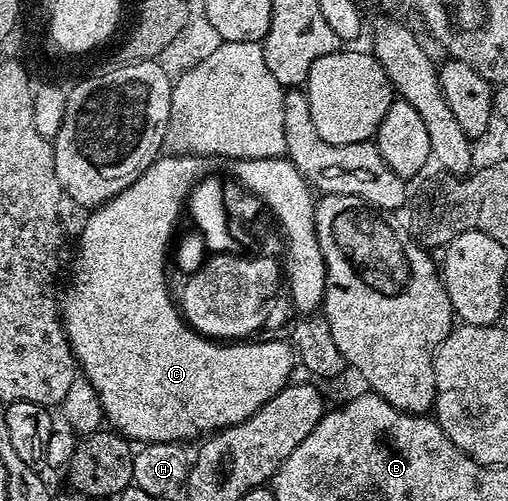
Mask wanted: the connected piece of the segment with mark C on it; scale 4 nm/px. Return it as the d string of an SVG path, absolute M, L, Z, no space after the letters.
M161 155L157 161L143 173L126 191L122 191L114 199L110 199L104 205L95 206L92 213L84 221L84 226L80 229L80 246L76 249L76 262L72 265L72 286L68 289L68 294L62 297L62 320L64 322L64 333L68 337L68 342L72 348L72 354L76 356L76 364L83 380L88 381L94 387L94 391L100 400L100 406L104 412L104 421L107 422L115 432L121 437L127 437L132 443L149 442L177 442L187 443L195 437L203 438L213 431L219 431L228 428L229 425L237 425L258 407L262 407L278 391L282 391L285 385L292 381L292 370L294 368L294 350L287 340L284 341L260 341L257 345L244 345L248 343L217 343L215 340L206 336L201 336L196 332L181 314L177 302L172 302L172 297L168 294L168 285L164 282L164 256L168 257L170 253L170 243L168 240L172 237L172 232L176 229L176 220L185 208L188 200L188 194L195 187L197 181L205 176L206 165L205 158L199 155L176 155L180 157L168 157Z

